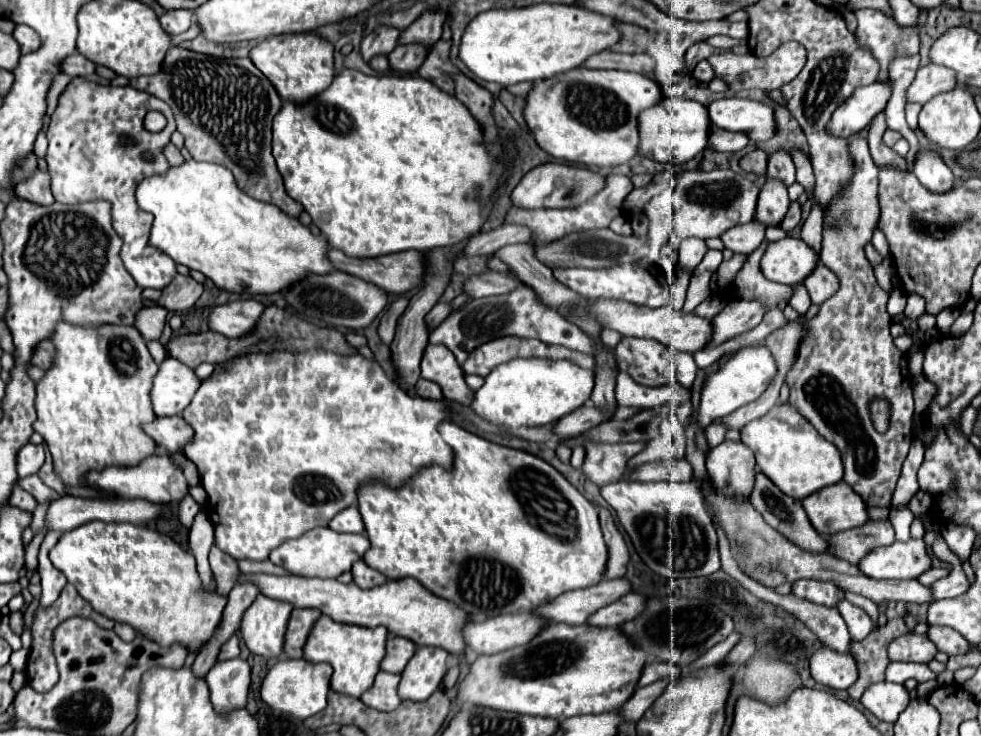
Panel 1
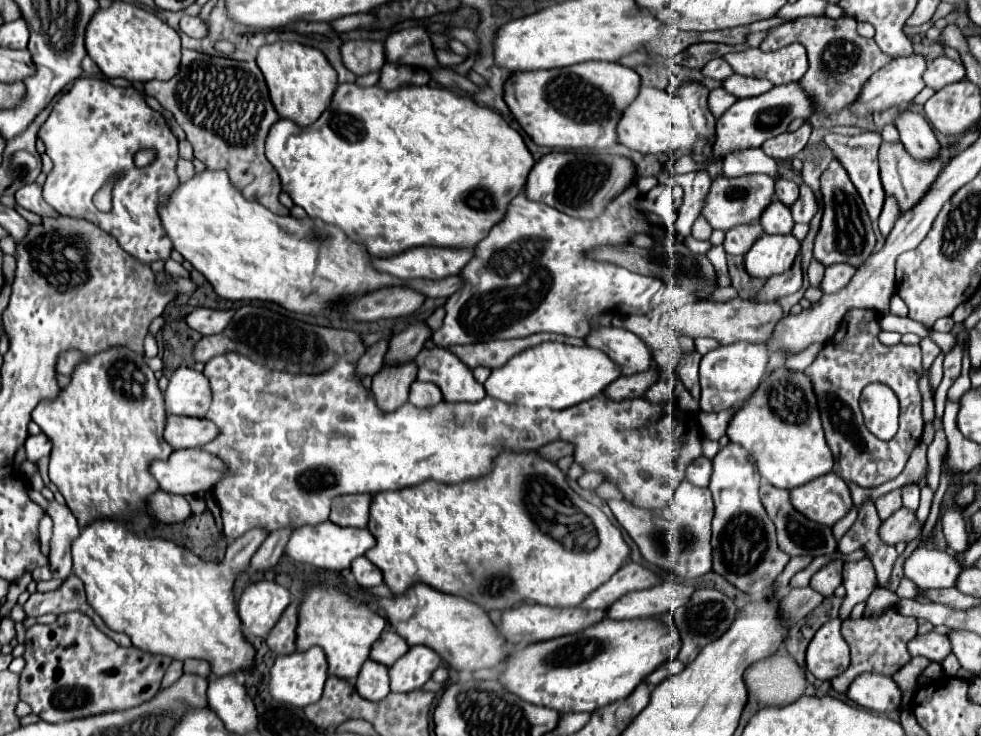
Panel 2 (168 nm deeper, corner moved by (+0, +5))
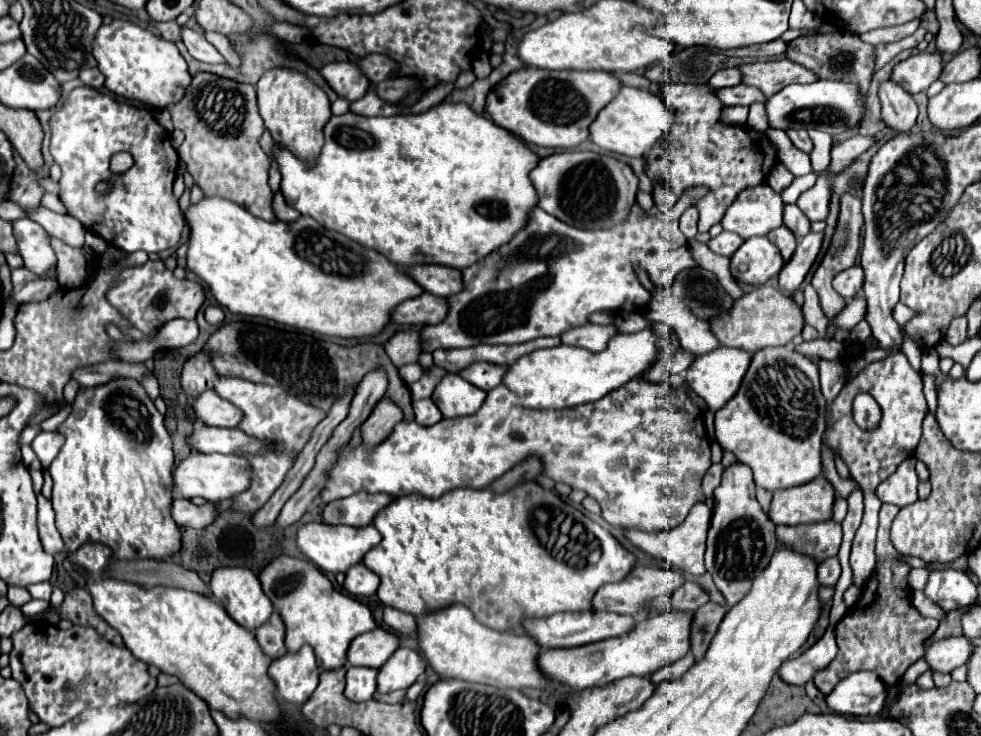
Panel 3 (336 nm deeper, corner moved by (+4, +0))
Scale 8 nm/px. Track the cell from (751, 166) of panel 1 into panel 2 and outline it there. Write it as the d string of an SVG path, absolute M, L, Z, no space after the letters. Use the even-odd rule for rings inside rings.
M805 123L793 133L781 133L773 139L767 139L761 145L761 149L773 159L789 159L795 157L807 145L809 135L811 135L811 123Z

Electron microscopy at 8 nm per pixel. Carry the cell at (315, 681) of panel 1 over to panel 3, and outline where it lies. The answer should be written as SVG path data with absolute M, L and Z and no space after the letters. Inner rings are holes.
M305 644L299 652L277 658L269 666L269 676L277 686L277 694L287 702L303 704L319 684L319 666L313 650Z

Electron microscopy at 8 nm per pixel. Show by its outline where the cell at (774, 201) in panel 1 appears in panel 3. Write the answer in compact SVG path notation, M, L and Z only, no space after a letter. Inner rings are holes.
M781 226L781 228L773 230L773 232L769 232L767 238L779 248L779 252L783 256L783 262L789 262L789 258L795 252L795 236L793 236L793 232L789 232L785 226Z

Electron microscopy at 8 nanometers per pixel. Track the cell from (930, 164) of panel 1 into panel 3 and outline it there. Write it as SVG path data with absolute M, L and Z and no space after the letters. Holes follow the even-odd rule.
M885 80L879 84L881 114L887 126L897 132L911 132L917 120L917 104L897 82Z

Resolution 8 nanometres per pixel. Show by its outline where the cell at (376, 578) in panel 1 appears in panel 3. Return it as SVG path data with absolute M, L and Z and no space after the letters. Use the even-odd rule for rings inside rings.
M355 564L345 574L345 590L351 596L371 596L379 588L379 576L367 570L363 564Z

